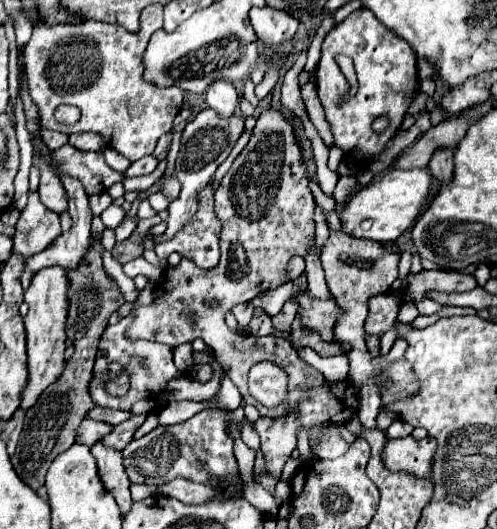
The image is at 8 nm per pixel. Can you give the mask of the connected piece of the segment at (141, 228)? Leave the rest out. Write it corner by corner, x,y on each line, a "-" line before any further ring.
140,219
138,221
138,227
136,231
130,235
128,241
124,243
116,243
116,247
112,249
114,257
120,261
120,263
126,263
130,259
136,259
136,257
142,257
144,253
144,239
150,235
150,227
152,227
152,219

